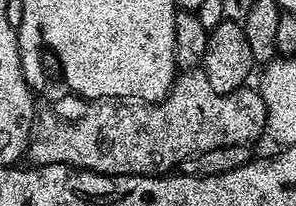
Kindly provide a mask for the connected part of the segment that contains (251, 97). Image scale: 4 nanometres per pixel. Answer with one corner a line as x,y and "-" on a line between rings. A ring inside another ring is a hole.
195,69
181,72
170,87
170,94
160,103
108,99
91,101
81,95
66,93
55,105
50,119
37,124
28,148
28,159
39,167
68,165
101,175
164,175
173,172
184,160
208,149
220,149
224,145
254,145
258,138
263,138
266,135
266,106
261,90
250,90
249,86
245,86
221,95
208,85
206,72

